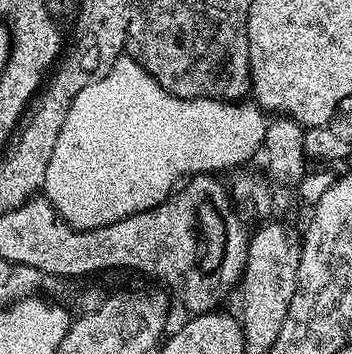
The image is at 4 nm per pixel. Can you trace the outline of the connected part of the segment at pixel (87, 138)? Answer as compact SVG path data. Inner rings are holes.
M121 55L107 75L90 83L90 87L82 87L82 91L78 91L78 95L66 115L66 123L62 123L58 143L54 143L54 155L50 155L50 167L46 167L43 196L75 229L106 227L115 221L133 217L136 213L145 213L147 209L155 209L157 205L168 200L170 194L177 188L176 180L180 176L179 181L185 175L212 173L208 165L216 165L216 161L212 161L212 141L216 141L216 133L220 133L220 121L224 121L224 117L220 117L220 99L196 97L192 101L187 101L178 95L170 95L170 91L163 89L132 57Z

